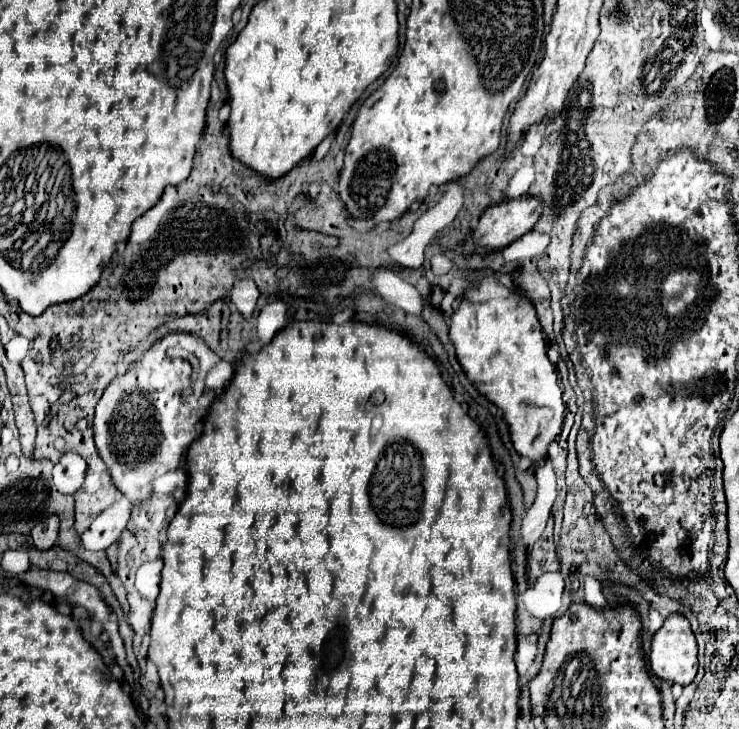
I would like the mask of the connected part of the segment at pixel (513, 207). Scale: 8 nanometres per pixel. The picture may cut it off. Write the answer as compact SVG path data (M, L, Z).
M526 195L496 203L480 217L478 227L472 231L472 239L478 247L500 251L532 229L540 217L540 209L544 209L540 201Z

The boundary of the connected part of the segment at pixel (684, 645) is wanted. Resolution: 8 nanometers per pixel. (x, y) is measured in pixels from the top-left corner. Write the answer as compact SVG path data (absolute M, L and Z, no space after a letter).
M672 615L664 621L664 625L654 633L652 637L652 647L650 647L650 669L652 673L670 683L678 683L682 687L690 685L696 677L698 671L698 647L696 647L696 637L690 629L688 619L682 615Z

